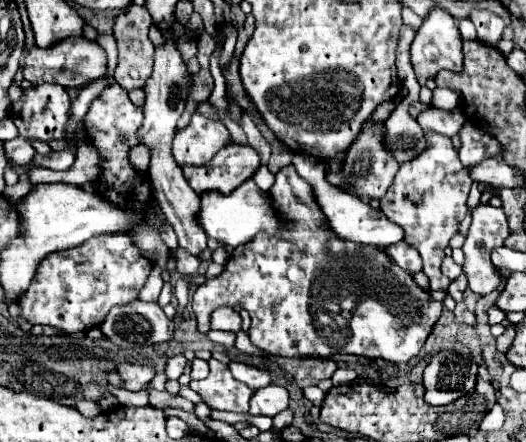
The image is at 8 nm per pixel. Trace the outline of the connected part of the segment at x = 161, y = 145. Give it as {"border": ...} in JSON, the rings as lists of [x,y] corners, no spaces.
{"border":[[[163,34],[167,38],[167,44],[161,48],[155,48],[155,68],[153,76],[145,82],[145,106],[143,106],[143,126],[137,130],[139,142],[145,144],[151,150],[151,162],[149,162],[149,182],[153,186],[153,198],[159,202],[159,208],[167,216],[167,222],[175,228],[179,246],[185,248],[189,254],[199,254],[207,248],[207,236],[193,224],[193,212],[197,212],[197,194],[193,188],[189,188],[181,166],[175,162],[171,152],[171,142],[177,130],[177,118],[183,114],[189,78],[191,74],[185,68],[185,62],[181,60],[177,48],[173,46],[173,36]]]}

